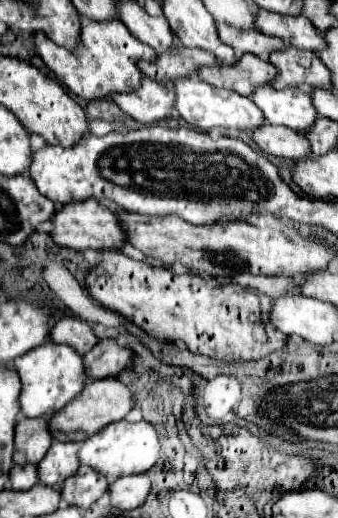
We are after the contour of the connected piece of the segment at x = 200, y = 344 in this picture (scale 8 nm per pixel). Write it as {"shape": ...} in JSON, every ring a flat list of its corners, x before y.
{"shape":[[104,251,104,261,86,275,88,293,100,301,106,309,120,313,150,337,158,341,184,341,184,345,200,355,220,361,258,361,278,349,278,343,270,341,266,325,262,321,262,301,254,289,222,283,216,277,202,279,192,273,174,273,164,265,150,265,146,261,134,261,118,251]]}

